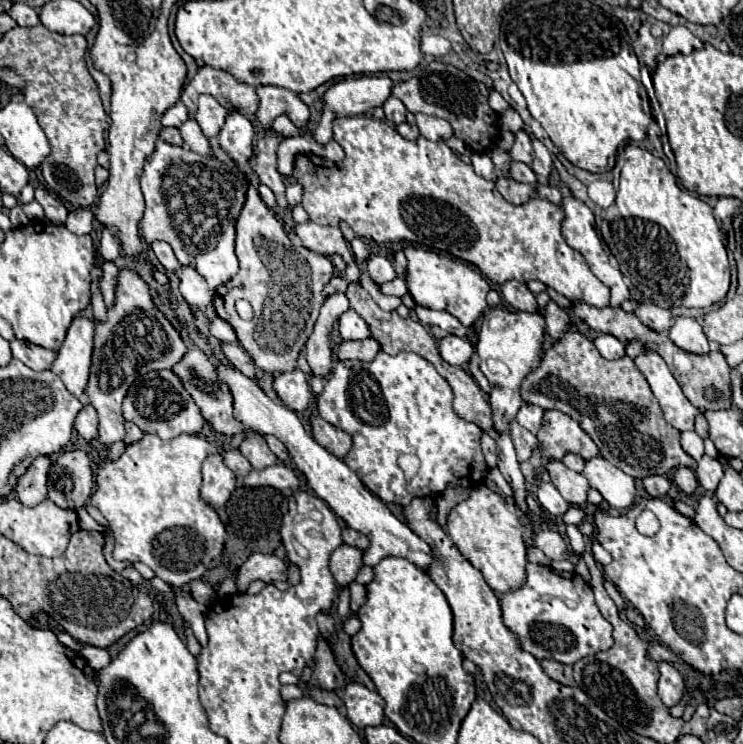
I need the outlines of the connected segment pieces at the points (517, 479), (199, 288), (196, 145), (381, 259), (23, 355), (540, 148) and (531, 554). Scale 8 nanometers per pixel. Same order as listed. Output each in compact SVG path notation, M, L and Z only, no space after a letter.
M496 307L484 315L482 327L478 331L478 345L476 345L476 353L480 357L480 369L492 385L492 393L488 401L492 407L494 429L500 433L496 439L498 469L508 481L508 485L514 489L516 505L526 517L532 517L526 505L528 491L524 487L524 475L516 461L516 451L510 439L510 423L516 419L516 413L520 405L524 403L522 397L518 397L518 389L526 373L530 373L530 369L538 365L540 355L542 355L542 343L544 343L544 317L540 313L518 313L518 311L506 311L506 309Z
M182 269L182 273L178 271L180 277L180 295L184 297L184 301L192 307L192 309L206 309L212 303L212 289L206 285L206 281L202 281L202 277L198 277L198 273L194 273L194 269Z
M188 119L182 127L180 127L180 133L182 133L182 139L184 143L198 155L210 155L212 153L212 147L208 143L208 139L204 137L200 125L194 121L194 119Z
M372 255L372 257L368 259L368 273L370 273L370 277L372 277L378 285L396 279L396 271L394 271L392 263L390 263L384 255Z
M14 339L12 343L12 355L16 359L20 359L24 365L28 365L34 371L46 371L52 367L54 359L56 359L56 351L32 345L28 341L18 341Z
M532 137L532 147L534 147L534 161L530 167L540 179L548 179L548 175L552 171L552 157L550 157L548 149L536 137Z
M536 546L527 548L527 558L528 561L531 563L546 565L546 566L549 566L551 561Z

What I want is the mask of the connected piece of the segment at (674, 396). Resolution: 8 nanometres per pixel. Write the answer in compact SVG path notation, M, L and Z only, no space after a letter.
M646 353L634 359L636 367L644 373L652 393L656 395L664 419L678 431L694 429L694 417L698 409L686 399L666 361L656 353Z

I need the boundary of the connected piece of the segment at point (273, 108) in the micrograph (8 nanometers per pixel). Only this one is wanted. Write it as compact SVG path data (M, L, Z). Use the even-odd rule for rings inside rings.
M260 85L260 87L256 87L256 93L260 97L256 119L264 129L268 129L272 125L272 121L278 115L284 115L284 113L292 119L292 123L296 127L306 125L310 111L294 91L288 91L284 87L264 87L264 85Z

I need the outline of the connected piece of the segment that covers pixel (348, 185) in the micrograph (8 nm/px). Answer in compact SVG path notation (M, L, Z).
M358 115L335 119L333 138L346 153L340 163L318 159L312 153L296 153L292 163L292 177L304 187L302 207L314 223L338 227L340 221L346 221L358 237L368 237L386 245L404 241L422 243L418 233L424 233L424 247L476 265L492 283L502 285L508 279L528 283L536 279L546 287L556 289L572 303L588 303L592 307L608 305L610 289L590 271L584 257L566 245L560 233L564 217L560 205L538 197L524 205L512 205L498 193L494 181L478 177L472 165L462 163L444 141L428 141L424 137L408 141L392 125L374 117Z

